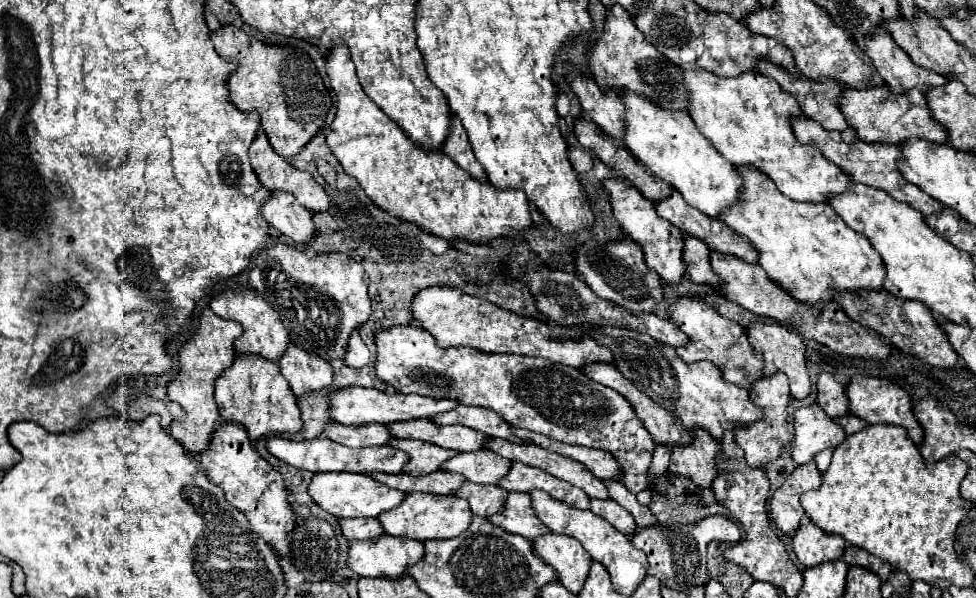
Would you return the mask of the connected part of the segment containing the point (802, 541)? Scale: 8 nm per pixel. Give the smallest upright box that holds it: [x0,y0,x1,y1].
[792,521,846,567]

